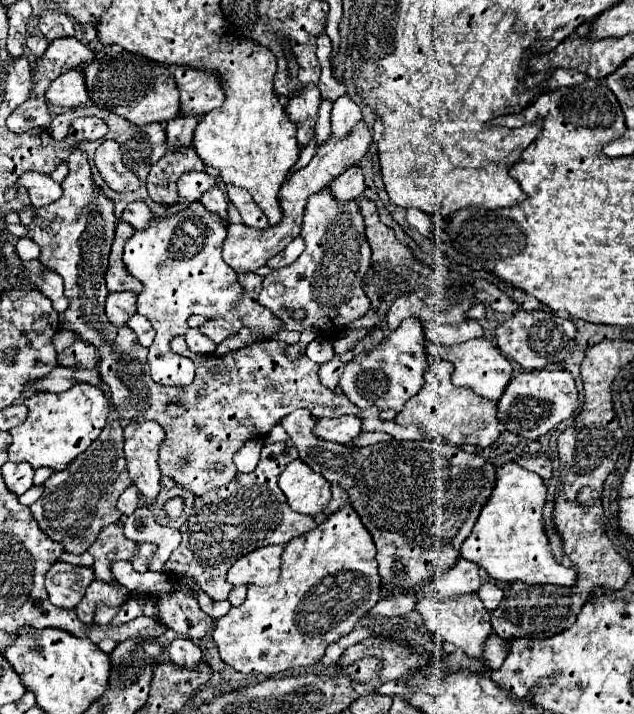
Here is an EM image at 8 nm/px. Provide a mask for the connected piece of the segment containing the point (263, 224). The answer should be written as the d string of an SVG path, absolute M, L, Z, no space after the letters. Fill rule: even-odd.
M226 185L226 195L238 207L244 225L250 225L254 229L266 229L268 227L268 219L256 207L252 195L246 189L240 189L240 187L234 187L234 185Z

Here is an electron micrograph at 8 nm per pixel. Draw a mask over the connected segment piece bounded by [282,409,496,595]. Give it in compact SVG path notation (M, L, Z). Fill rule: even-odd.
M302 409L290 413L290 419L282 419L282 427L290 435L294 447L298 447L300 459L316 473L324 475L330 483L342 485L348 493L350 505L376 543L376 561L382 577L382 587L392 591L392 595L402 595L404 589L412 591L418 583L452 567L460 557L458 547L470 535L478 519L478 511L482 511L482 503L486 503L486 497L490 497L490 491L494 489L496 467L476 453L466 453L460 447L442 441L392 439L388 443L376 443L362 449L326 443L314 437L314 423L316 419L310 415L310 411Z

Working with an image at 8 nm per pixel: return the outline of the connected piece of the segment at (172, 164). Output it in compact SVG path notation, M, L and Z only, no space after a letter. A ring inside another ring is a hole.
M186 149L182 153L168 151L164 159L160 159L146 177L146 189L152 201L160 205L174 205L178 203L176 193L176 181L186 171L200 171L206 169L206 165L200 161L194 149Z

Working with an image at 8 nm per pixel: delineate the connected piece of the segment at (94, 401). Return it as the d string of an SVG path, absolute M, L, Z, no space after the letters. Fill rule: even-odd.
M78 383L58 395L34 393L24 399L24 405L28 407L28 417L20 427L10 431L12 445L8 447L8 457L14 463L26 461L32 469L50 467L52 471L62 471L98 439L108 419L108 397L100 391L100 387L90 383Z

